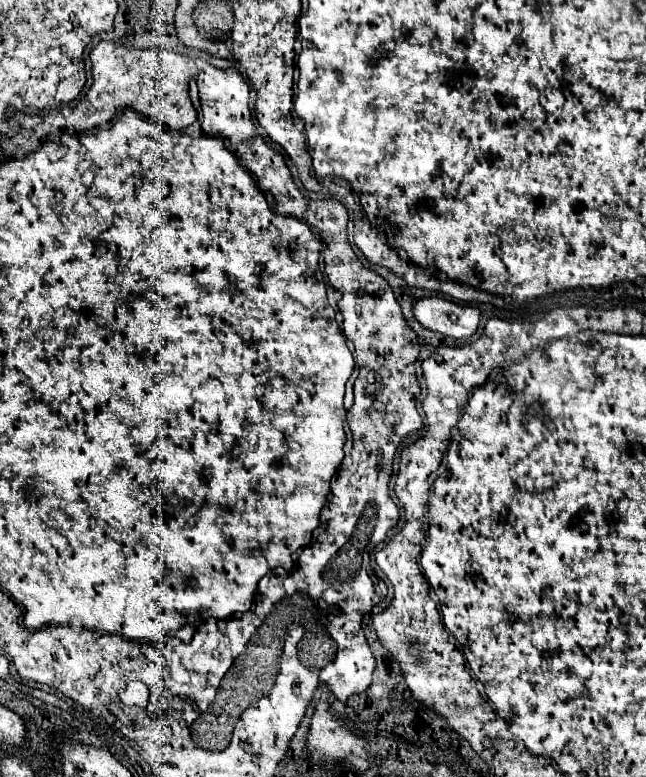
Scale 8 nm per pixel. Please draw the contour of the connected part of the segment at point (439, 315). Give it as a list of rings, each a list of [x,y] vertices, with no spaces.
[[[422,297],[414,303],[414,317],[426,329],[452,339],[472,337],[480,323],[480,311],[466,303],[448,301],[444,297]]]

